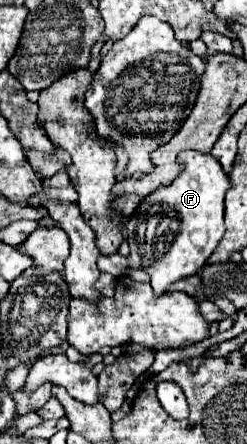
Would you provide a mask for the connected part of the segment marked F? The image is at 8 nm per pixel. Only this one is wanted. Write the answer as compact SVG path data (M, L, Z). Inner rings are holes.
M185 150L179 154L177 162L183 164L181 174L171 184L159 186L145 198L145 212L139 208L127 218L125 228L131 254L127 258L119 254L99 258L99 270L113 276L121 276L123 268L145 270L151 276L155 296L165 294L173 282L197 274L225 234L223 198L227 188L231 188L229 176L211 154ZM191 234L199 234L199 244Z

